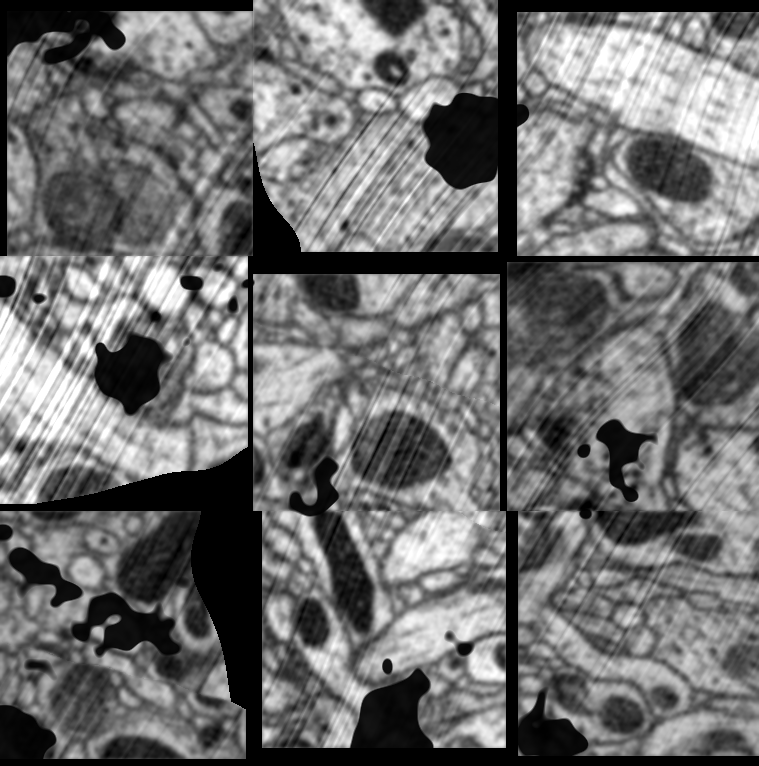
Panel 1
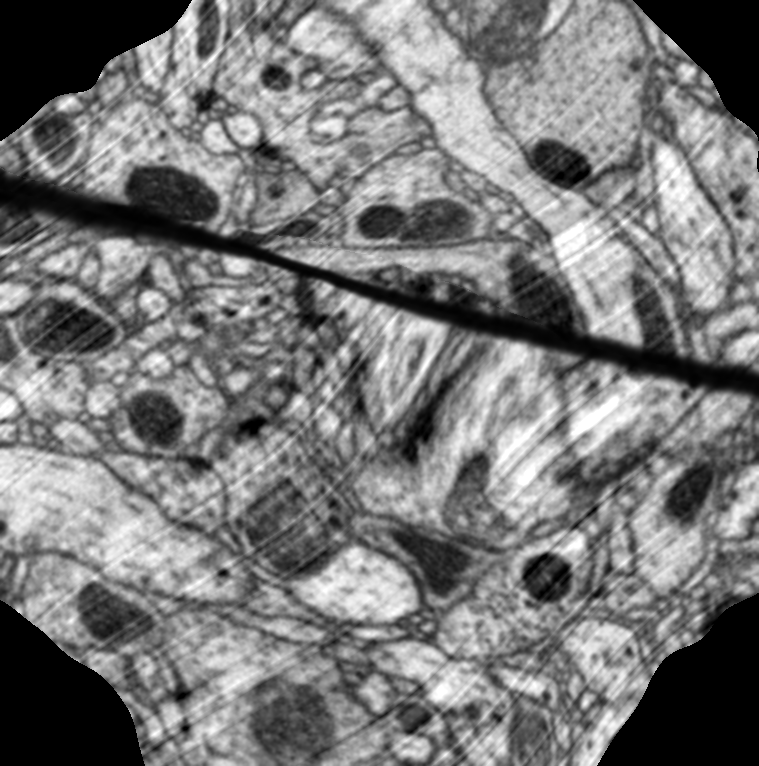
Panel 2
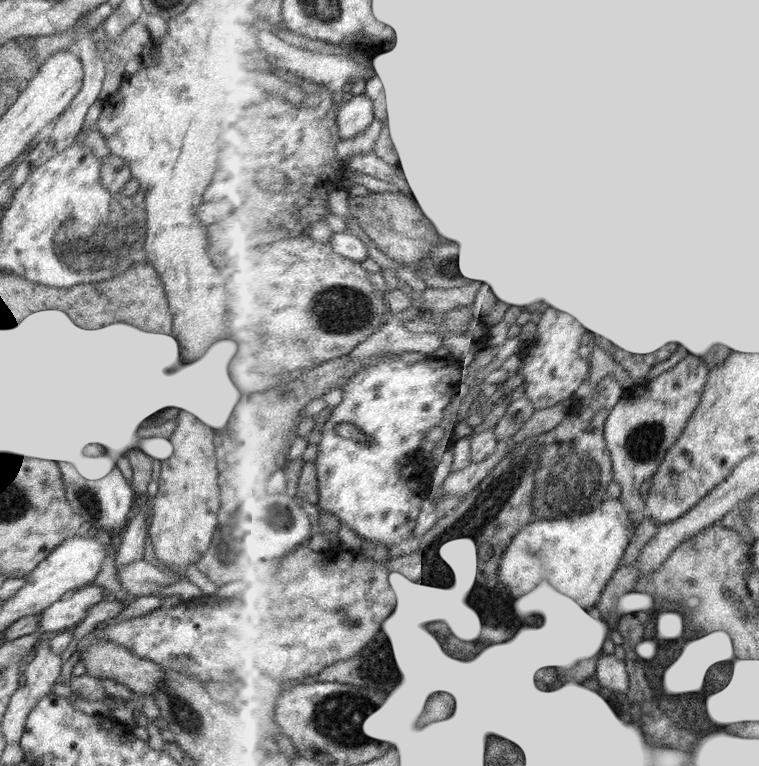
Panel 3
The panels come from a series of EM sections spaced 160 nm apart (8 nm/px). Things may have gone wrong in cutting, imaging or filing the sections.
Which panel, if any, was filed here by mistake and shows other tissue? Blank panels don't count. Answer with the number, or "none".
none

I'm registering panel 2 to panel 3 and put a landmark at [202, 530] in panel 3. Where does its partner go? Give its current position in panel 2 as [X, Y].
[610, 328]

